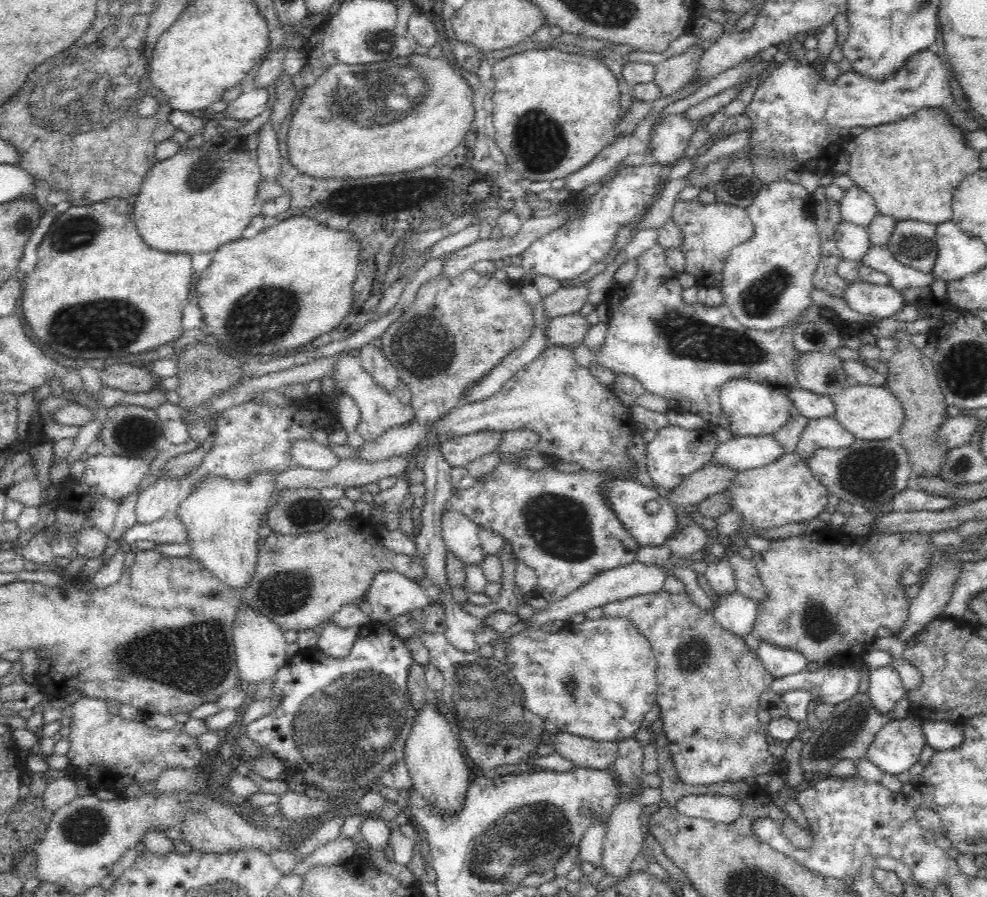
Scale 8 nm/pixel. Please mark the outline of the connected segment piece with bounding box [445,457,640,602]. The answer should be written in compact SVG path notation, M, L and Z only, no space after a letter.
M512 457L502 458L493 473L484 475L483 479L478 478L474 486L466 490L455 490L445 508L461 512L477 525L498 533L510 542L517 560L536 571L537 588L533 591L534 595L548 602L560 600L584 584L590 583L597 574L630 564L634 560L640 545L624 529L624 525L614 515L602 495L602 482L612 478L626 479L628 473L618 475L582 470L574 474L555 470L551 464L543 465L539 472L530 472L516 463Z

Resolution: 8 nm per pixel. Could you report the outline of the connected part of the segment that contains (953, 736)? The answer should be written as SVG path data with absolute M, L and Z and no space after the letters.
M926 721L922 723L924 741L933 750L948 750L960 746L964 740L962 724L947 721Z

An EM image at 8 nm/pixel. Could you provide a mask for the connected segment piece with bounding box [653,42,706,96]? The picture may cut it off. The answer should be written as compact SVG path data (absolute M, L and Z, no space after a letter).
M697 42L692 46L688 44L686 47L688 50L682 50L680 54L674 54L655 65L657 75L653 81L659 86L663 96L670 96L678 92L694 78L694 72L706 48L702 48Z

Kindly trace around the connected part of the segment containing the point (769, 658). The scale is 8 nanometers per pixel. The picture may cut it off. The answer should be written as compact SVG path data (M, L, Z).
M765 640L758 642L755 653L766 670L776 678L802 672L809 663L802 653L776 646Z

